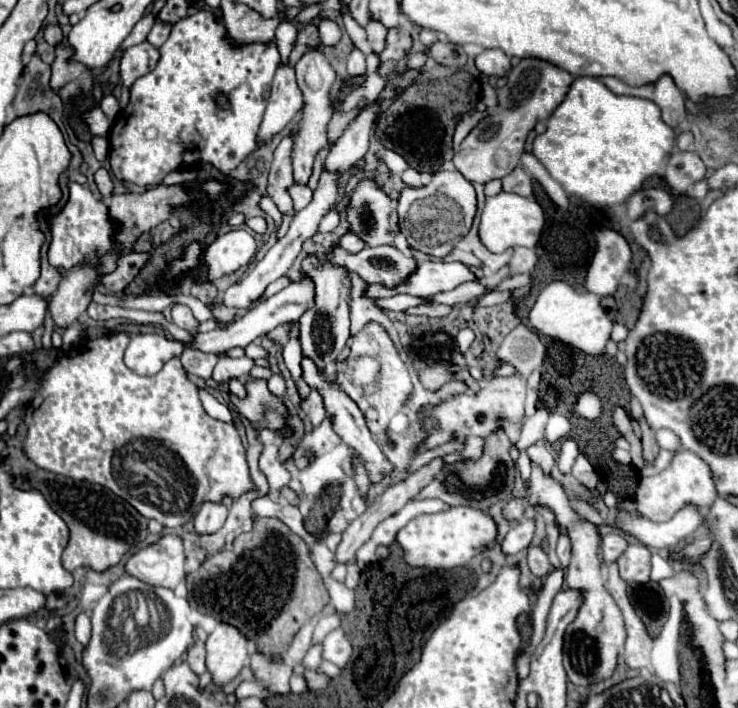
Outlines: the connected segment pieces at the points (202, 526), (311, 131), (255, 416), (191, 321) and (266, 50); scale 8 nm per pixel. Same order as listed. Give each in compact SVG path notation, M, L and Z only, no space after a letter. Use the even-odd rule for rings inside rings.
M225 495L219 503L203 503L199 513L195 515L195 531L197 533L215 533L217 529L221 529L227 513L231 507L231 497Z
M321 51L305 53L299 59L299 63L295 65L295 71L297 71L297 83L299 83L303 97L305 97L305 107L303 107L303 119L297 127L297 139L295 139L295 145L293 145L293 177L295 177L297 185L307 185L307 181L313 173L315 155L327 143L327 123L333 115L331 87L337 81L337 75L335 75L335 71L331 69L331 65L327 63L327 59L323 57Z
M263 379L249 381L245 385L245 389L247 389L247 399L245 401L239 401L231 395L231 399L237 405L237 409L241 411L241 415L247 417L249 421L253 421L253 425L257 429L261 429L265 425L265 427L269 427L277 433L283 431L287 411L281 407L279 399L269 393L267 381L263 381Z
M173 305L173 323L187 329L189 333L197 333L197 327L199 327L199 321L193 317L187 305Z
M201 9L173 25L169 39L161 45L159 53L157 67L133 83L129 105L121 111L121 117L117 117L109 131L109 161L113 175L141 187L155 187L169 173L179 171L181 167L193 167L195 163L213 165L223 175L231 173L247 155L261 147L257 143L257 133L275 69L281 63L277 41L237 43L229 37L223 21L213 11ZM219 95L227 97L229 107L217 105Z

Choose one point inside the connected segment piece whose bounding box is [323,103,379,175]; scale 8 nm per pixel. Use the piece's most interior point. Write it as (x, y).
(353, 144)

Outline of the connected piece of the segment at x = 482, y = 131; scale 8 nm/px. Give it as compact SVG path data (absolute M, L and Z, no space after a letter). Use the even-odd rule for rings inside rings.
M521 59L521 63L509 71L507 85L503 89L497 89L497 107L487 113L461 143L461 149L453 157L455 167L471 183L503 179L517 167L523 155L527 135L533 131L535 123L549 119L555 107L563 101L571 81L573 75L547 61Z

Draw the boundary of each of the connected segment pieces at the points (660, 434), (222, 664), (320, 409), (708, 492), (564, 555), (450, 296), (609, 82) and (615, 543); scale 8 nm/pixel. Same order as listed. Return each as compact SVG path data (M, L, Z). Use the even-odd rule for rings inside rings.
M659 429L659 431L655 431L655 437L657 437L657 443L659 443L661 449L675 451L677 445L679 445L679 437L675 437L675 433L671 433L669 429Z
M221 621L207 637L207 671L213 675L213 683L229 683L243 669L247 655L247 637L237 627Z
M312 389L309 396L300 402L301 410L304 412L304 422L313 431L326 418L323 400L318 391Z
M683 451L673 457L673 461L667 469L663 469L661 473L657 473L653 477L645 477L639 481L637 511L651 521L667 521L685 505L711 507L717 495L719 493L715 489L715 479L713 479L711 467L699 455L695 455L691 451Z
M563 533L563 535L559 537L559 543L557 543L557 555L559 555L561 565L567 567L569 561L571 561L571 539L569 539L567 533Z
M469 281L459 285L453 291L447 293L437 293L433 297L429 297L429 303L447 303L447 305L457 305L457 303L473 303L479 297L483 297L487 293L487 287L479 281Z
M603 77L601 81L617 95L633 95L633 97L643 97L657 103L661 109L661 117L669 127L677 127L687 115L685 97L675 87L671 77L661 77L657 83L643 85L643 87L629 87L615 77Z
M609 533L609 535L605 535L603 537L603 543L601 543L605 563L609 565L609 563L617 561L623 555L623 551L627 549L627 545L629 543L627 543L627 539L621 533Z

